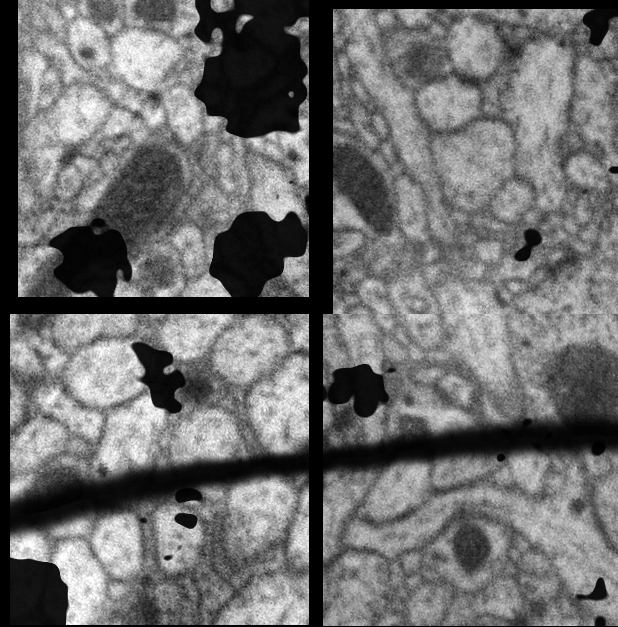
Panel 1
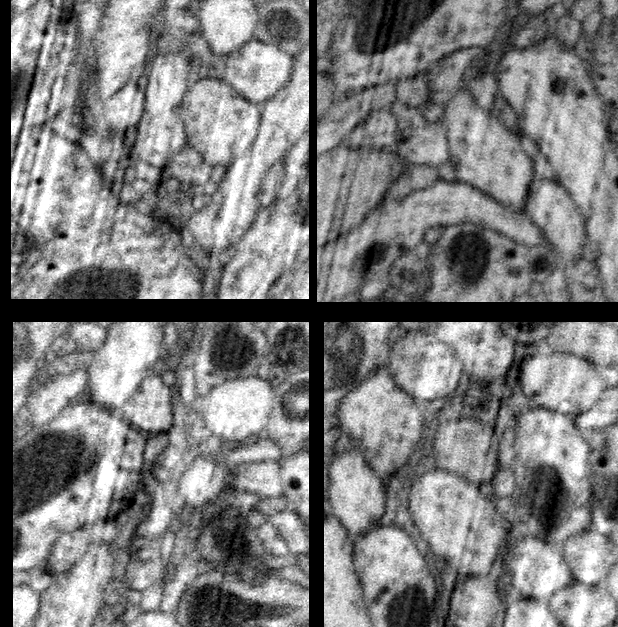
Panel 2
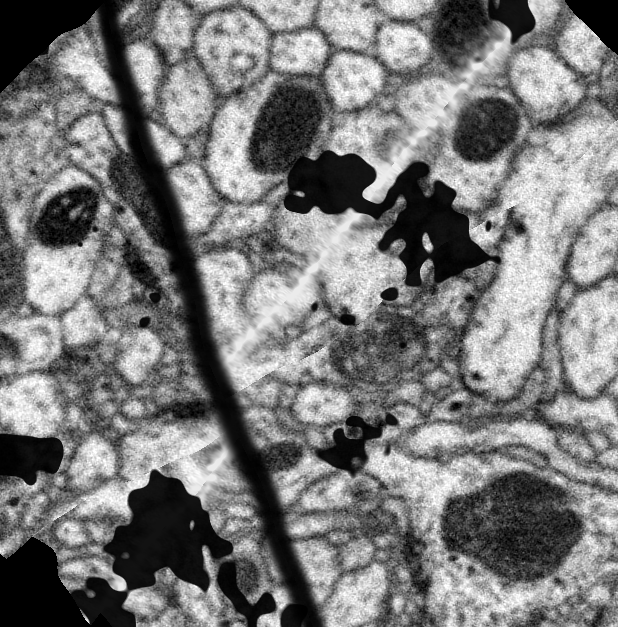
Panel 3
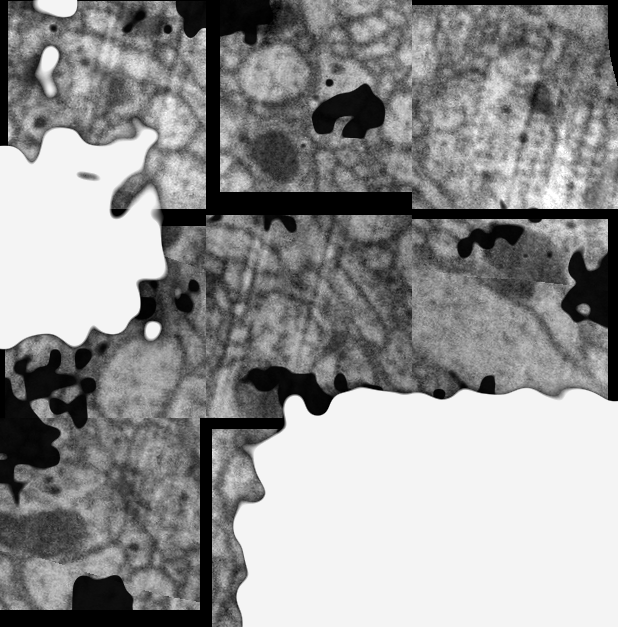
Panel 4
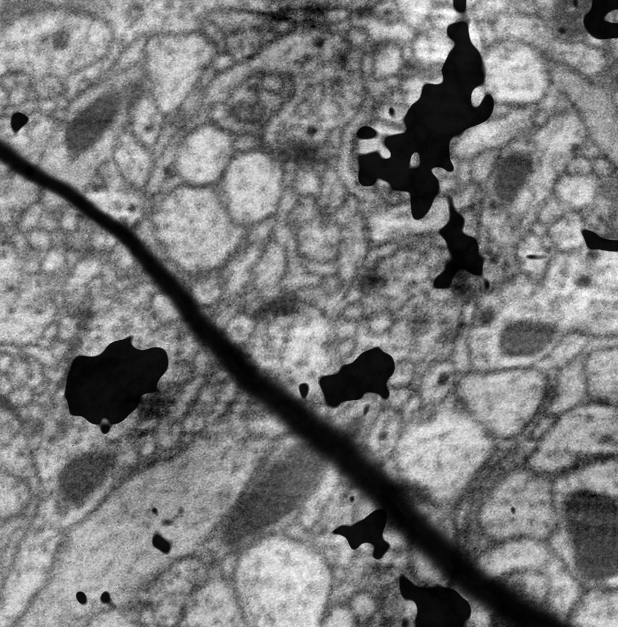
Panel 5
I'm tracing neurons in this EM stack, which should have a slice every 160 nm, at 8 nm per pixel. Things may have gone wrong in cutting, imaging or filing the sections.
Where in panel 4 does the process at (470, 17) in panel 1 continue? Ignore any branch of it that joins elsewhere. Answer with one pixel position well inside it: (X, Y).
(169, 123)

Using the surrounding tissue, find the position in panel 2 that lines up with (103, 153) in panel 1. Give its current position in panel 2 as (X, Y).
(273, 505)

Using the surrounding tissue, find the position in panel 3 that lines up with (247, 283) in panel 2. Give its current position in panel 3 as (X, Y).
(404, 445)

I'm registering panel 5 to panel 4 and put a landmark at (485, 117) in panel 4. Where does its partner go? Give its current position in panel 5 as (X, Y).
(129, 329)

